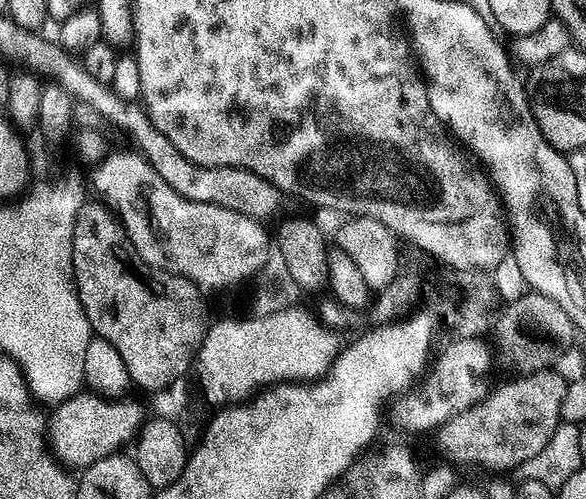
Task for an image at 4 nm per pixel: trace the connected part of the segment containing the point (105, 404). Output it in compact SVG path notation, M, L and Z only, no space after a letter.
M80 391L74 397L60 401L54 406L52 413L55 414L49 417L45 425L49 434L49 449L55 461L72 470L82 471L97 463L97 459L105 459L110 453L122 450L122 445L127 440L128 444L138 434L145 420L142 407L131 400L111 400Z

